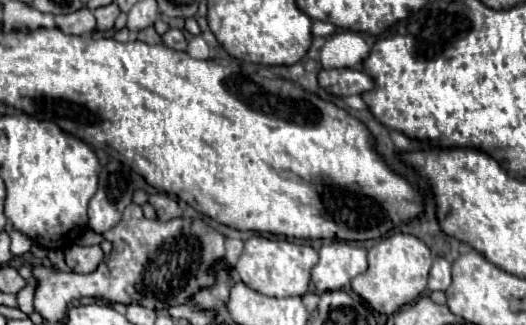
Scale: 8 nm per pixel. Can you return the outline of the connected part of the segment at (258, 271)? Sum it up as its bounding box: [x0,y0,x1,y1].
[235,236,319,296]

